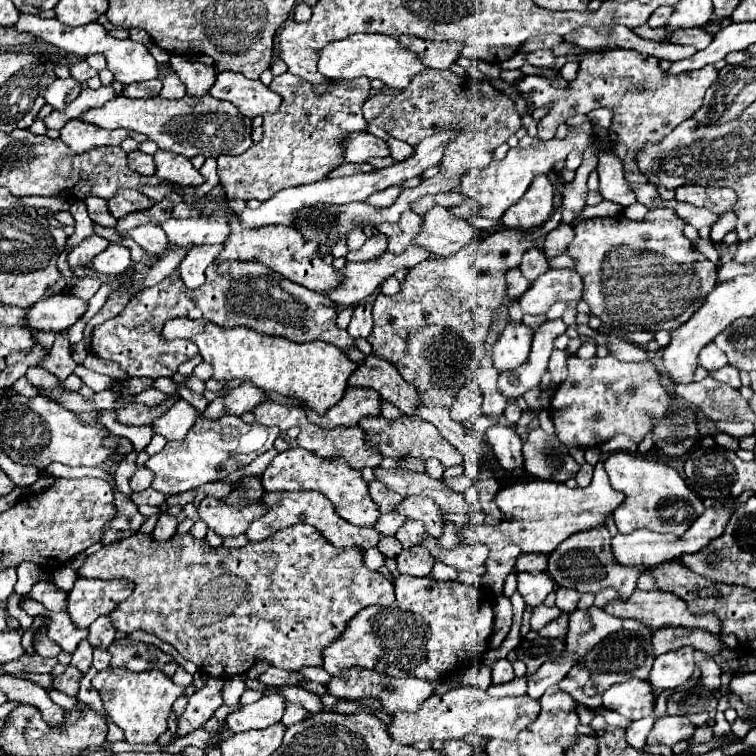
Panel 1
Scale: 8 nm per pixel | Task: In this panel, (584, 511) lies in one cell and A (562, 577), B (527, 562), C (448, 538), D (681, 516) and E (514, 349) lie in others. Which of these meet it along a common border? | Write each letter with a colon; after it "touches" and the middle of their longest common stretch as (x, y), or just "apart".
A: touches (575, 533)
B: touches (537, 552)
C: touches (457, 535)
D: touches (613, 487)
E: apart

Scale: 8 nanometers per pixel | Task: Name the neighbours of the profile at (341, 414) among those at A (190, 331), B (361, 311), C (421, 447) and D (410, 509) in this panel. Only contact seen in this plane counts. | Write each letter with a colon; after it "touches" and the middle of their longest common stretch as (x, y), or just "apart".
A: touches (329, 408)
B: apart
C: touches (367, 415)
D: apart

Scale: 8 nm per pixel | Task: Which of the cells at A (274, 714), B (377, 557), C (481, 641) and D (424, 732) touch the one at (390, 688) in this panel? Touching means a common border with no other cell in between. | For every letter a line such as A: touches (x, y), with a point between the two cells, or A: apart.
A: apart
B: apart
C: touches (385, 673)
D: touches (416, 709)

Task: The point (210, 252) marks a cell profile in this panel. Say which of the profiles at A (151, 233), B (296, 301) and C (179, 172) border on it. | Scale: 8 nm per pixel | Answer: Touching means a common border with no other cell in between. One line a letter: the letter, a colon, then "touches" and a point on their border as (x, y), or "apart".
A: apart
B: touches (189, 286)
C: apart

